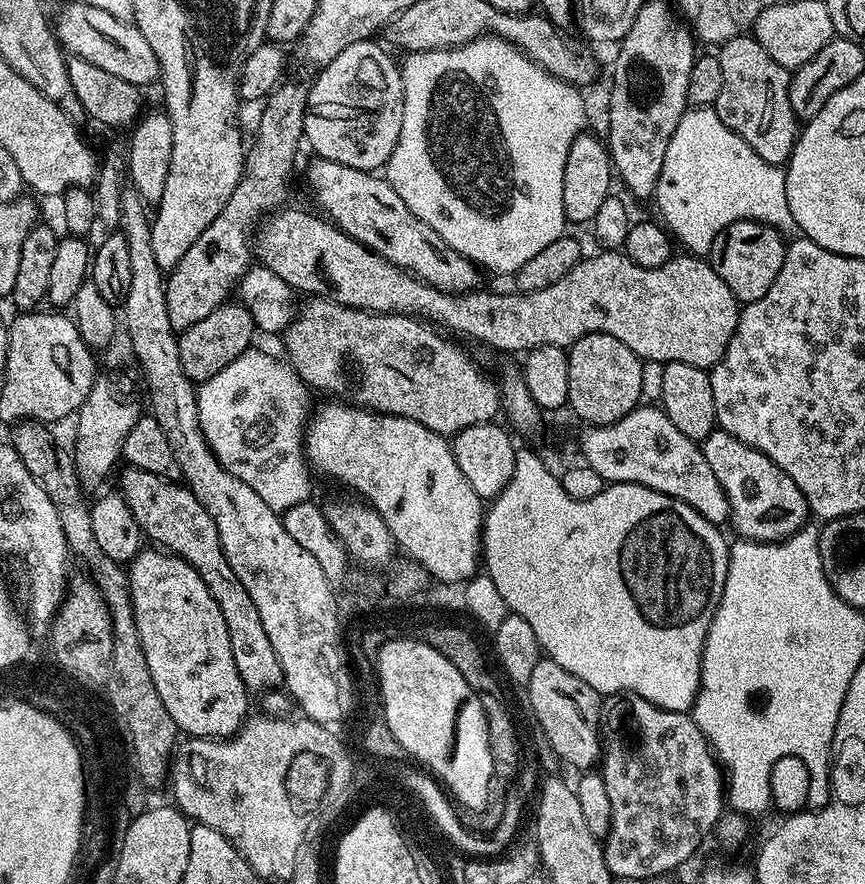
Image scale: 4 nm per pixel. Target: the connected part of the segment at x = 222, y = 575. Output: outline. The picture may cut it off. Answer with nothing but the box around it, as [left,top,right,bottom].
[118,466,284,693]

